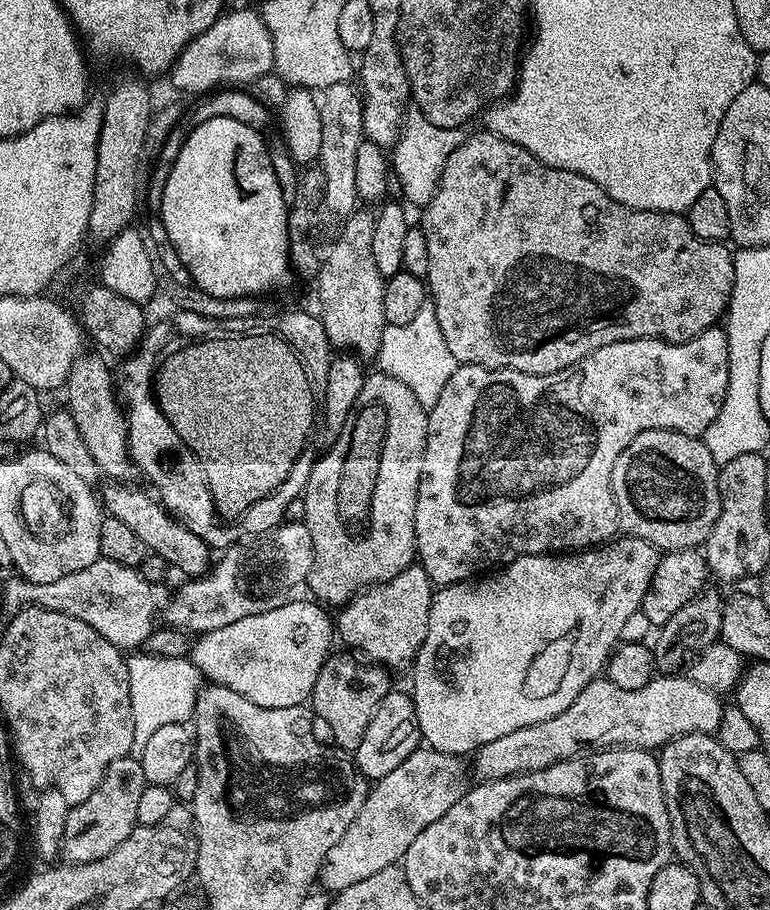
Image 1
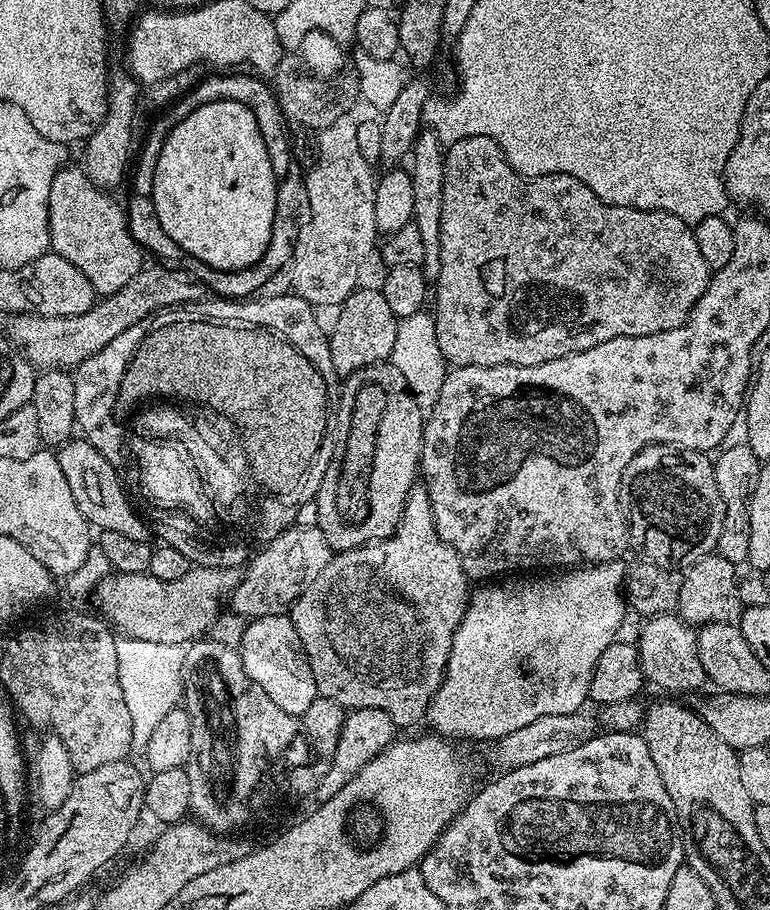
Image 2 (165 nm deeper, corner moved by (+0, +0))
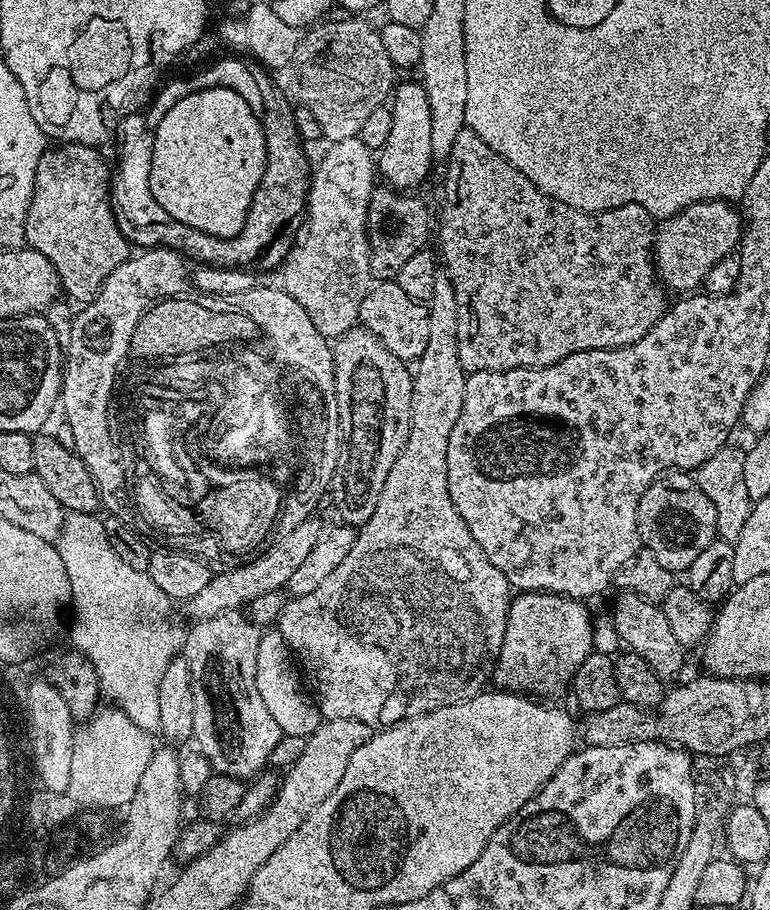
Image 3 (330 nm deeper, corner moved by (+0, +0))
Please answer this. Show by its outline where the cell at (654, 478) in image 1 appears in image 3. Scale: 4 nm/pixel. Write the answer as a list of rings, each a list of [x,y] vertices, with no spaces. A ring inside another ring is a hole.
[[[673,470],[647,488],[638,502],[638,534],[643,551],[654,554],[666,570],[687,573],[690,562],[717,539],[714,502],[702,494],[687,471]]]

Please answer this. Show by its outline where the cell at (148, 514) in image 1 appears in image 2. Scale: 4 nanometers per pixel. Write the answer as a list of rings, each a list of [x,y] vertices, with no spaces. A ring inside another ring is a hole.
[[[72,438],[59,447],[57,456],[78,510],[82,512],[93,529],[127,535],[139,541],[149,541],[149,525],[145,524],[139,514],[132,509],[133,503],[127,489],[124,490],[120,482],[116,472],[117,467],[105,451],[94,447],[92,443],[83,438]]]

